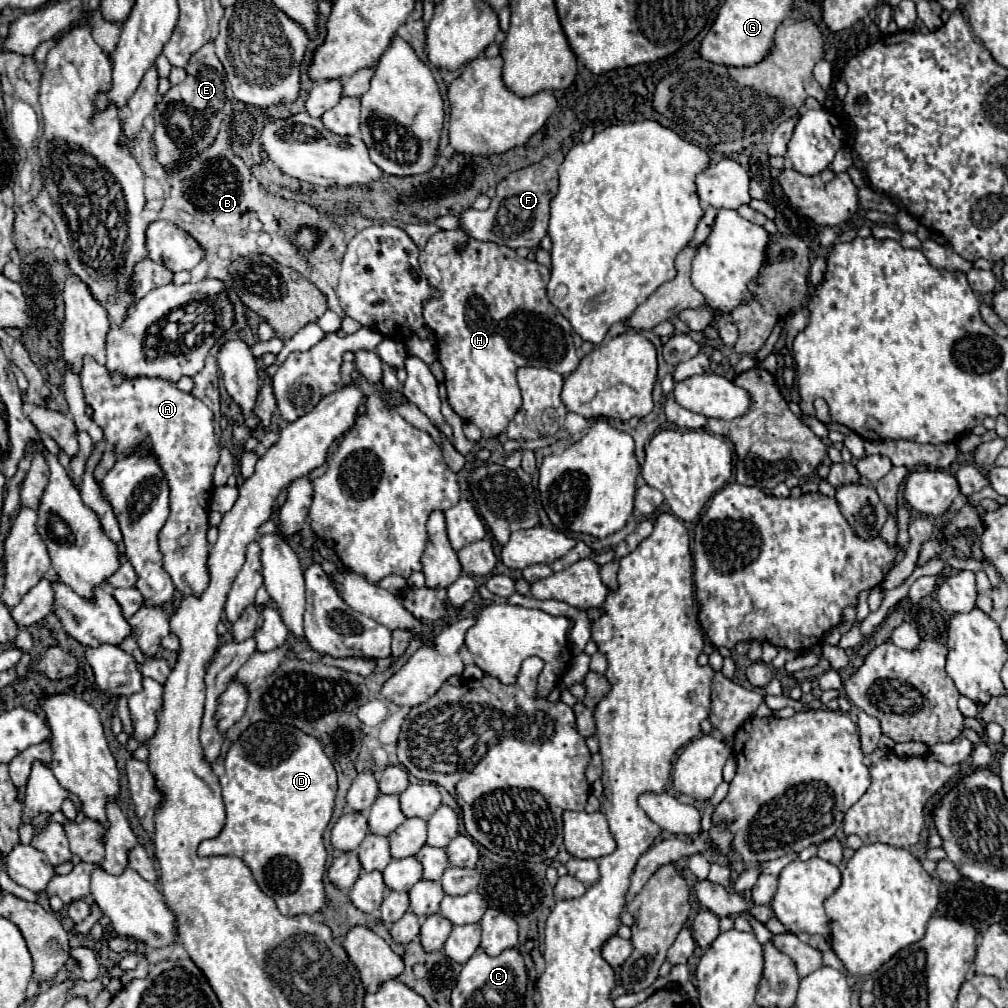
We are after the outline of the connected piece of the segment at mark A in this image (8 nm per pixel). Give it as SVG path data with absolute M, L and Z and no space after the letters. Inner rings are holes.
M84 358L84 368L80 374L86 402L92 406L94 422L104 430L106 442L116 446L116 454L130 454L140 442L150 442L152 452L162 466L168 486L170 486L170 516L160 532L160 550L164 554L164 570L170 574L176 590L182 596L198 596L210 584L210 570L206 558L210 554L210 544L206 540L208 532L208 506L212 496L212 476L218 462L220 444L214 436L214 416L212 412L192 394L182 394L176 384L162 378L136 378L126 382L114 382L106 366L100 366L94 358Z

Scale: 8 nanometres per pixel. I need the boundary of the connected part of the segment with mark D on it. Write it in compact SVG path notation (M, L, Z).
M252 724L230 746L224 760L226 774L220 778L222 798L226 806L226 826L214 840L204 840L198 846L200 856L238 856L252 870L264 894L276 900L284 916L316 914L326 906L326 846L324 830L330 824L336 798L336 770L324 754L320 742L294 726L284 724Z

